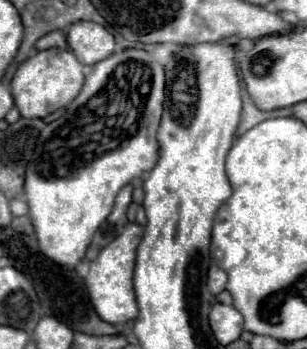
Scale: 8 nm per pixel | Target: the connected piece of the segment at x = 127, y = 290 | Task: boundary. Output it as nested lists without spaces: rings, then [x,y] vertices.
[[[129,223],[125,231],[117,239],[113,239],[107,247],[103,247],[95,261],[91,261],[89,275],[85,277],[85,287],[93,307],[97,309],[97,315],[107,323],[123,325],[137,317],[137,303],[133,293],[133,267],[135,267],[135,249],[141,241],[141,233],[143,233],[141,225]]]

